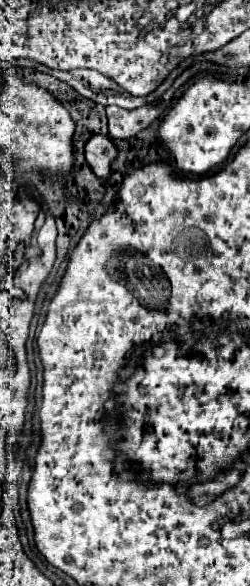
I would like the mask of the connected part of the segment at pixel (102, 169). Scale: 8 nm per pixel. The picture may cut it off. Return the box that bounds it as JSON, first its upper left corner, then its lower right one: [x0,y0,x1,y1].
[84,135,118,179]

